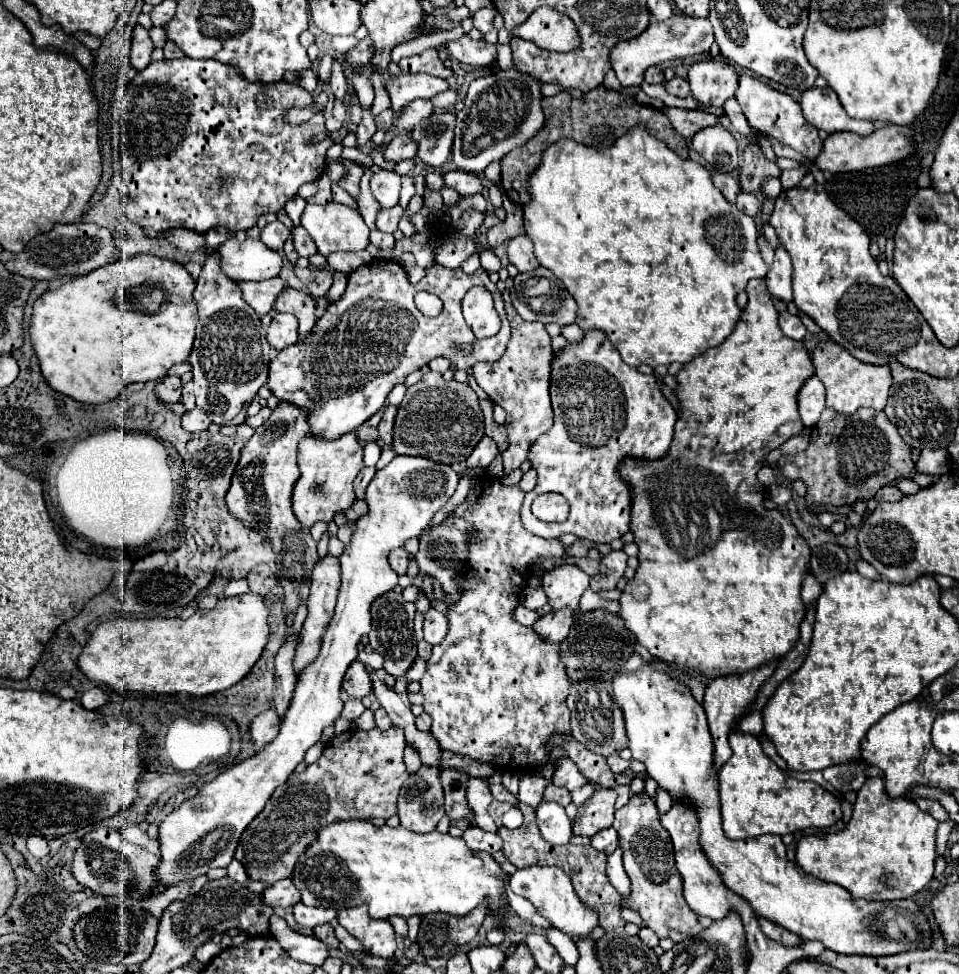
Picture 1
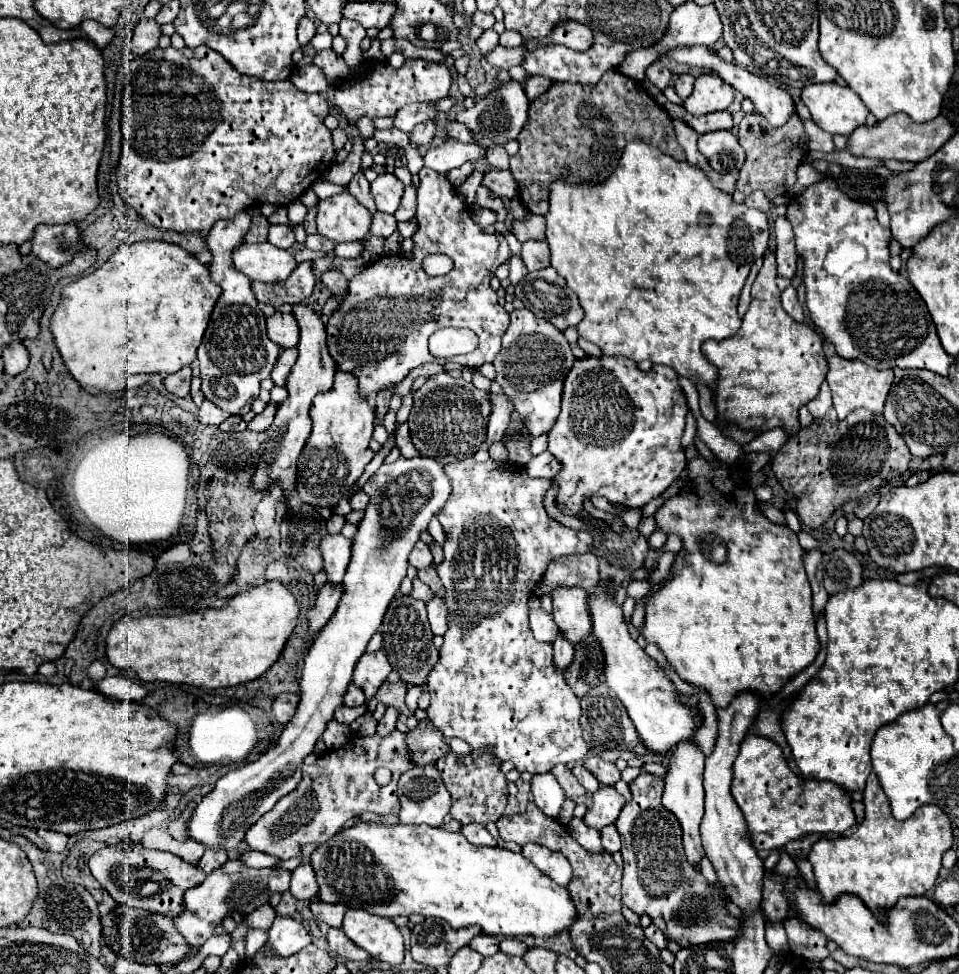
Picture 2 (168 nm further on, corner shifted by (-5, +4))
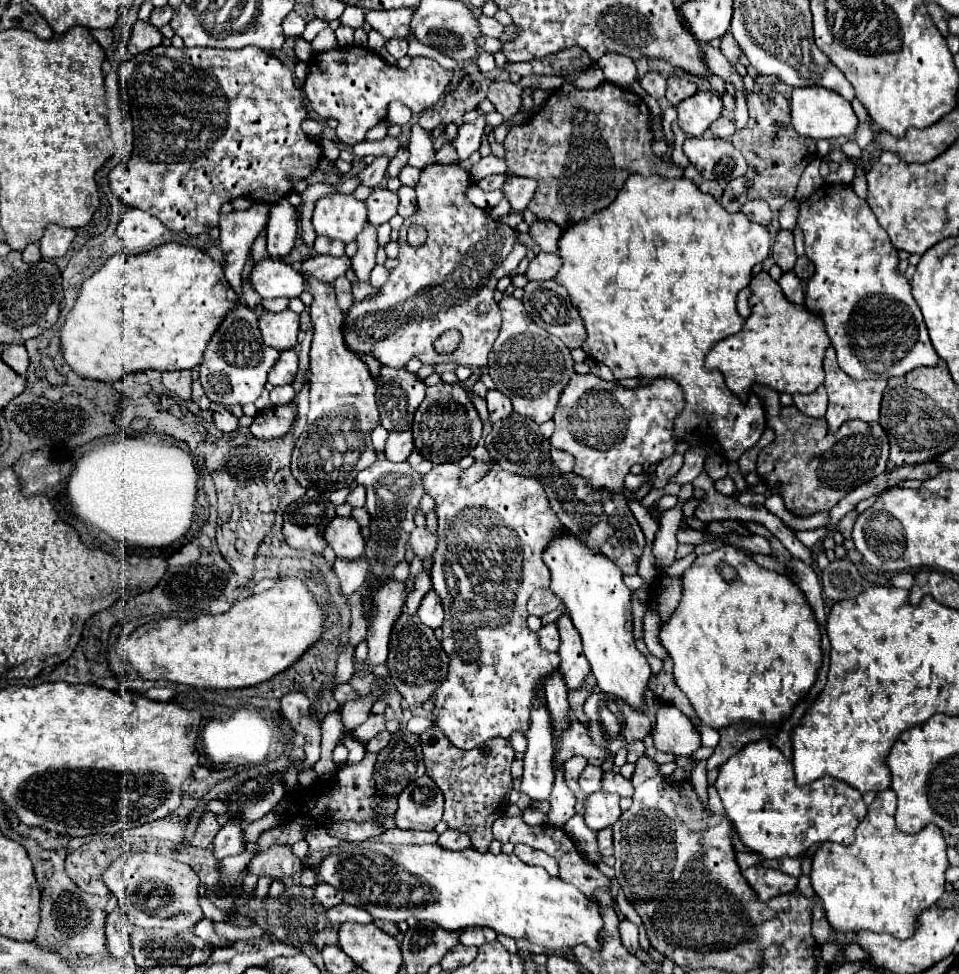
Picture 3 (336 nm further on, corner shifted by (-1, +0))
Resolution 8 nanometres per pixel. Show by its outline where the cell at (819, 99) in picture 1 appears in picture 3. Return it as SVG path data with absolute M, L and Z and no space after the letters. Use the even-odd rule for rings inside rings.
M805 86L805 88L795 88L791 94L791 122L797 134L821 140L821 138L853 138L859 126L859 120L851 108L851 102L841 98L837 92L821 88L821 86Z

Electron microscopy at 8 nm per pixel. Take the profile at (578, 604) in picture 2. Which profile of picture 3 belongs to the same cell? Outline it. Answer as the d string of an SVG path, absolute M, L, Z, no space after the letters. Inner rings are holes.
M563 614L557 620L557 628L561 632L561 664L559 672L563 676L563 682L569 690L579 690L585 684L585 678L591 672L591 666L581 650L581 636L577 634L575 626L569 622L569 616Z

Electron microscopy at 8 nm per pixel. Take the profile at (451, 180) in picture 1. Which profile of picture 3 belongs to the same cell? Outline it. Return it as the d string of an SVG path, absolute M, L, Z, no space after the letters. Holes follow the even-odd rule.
M511 176L503 184L503 192L509 198L511 208L519 210L519 212L523 212L527 208L535 190L537 190L537 182L531 178L523 178L523 176Z

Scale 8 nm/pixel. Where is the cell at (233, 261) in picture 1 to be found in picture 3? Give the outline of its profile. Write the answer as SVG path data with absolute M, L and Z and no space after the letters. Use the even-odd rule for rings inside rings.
M265 258L251 270L251 284L263 298L299 298L305 290L303 276L289 264Z

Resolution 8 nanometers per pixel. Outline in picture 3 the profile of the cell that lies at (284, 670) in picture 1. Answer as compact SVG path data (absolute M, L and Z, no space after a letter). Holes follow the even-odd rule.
M361 556L359 560L337 558L335 560L335 572L337 572L339 582L341 582L341 592L345 596L351 596L353 592L363 588L365 580L367 580L369 564L365 562L365 556Z

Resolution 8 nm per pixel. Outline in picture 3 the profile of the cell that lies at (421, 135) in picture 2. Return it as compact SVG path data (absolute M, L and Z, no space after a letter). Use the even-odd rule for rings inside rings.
M427 110L427 112L423 112L423 114L419 116L419 124L421 124L427 132L431 132L431 130L435 130L435 128L441 124L441 114L439 114L437 110Z

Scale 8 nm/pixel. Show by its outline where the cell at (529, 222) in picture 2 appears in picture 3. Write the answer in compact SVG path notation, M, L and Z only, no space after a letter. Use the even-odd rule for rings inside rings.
M539 220L539 222L531 224L531 236L541 246L543 252L557 252L557 242L559 242L561 234L563 234L563 230L553 222Z

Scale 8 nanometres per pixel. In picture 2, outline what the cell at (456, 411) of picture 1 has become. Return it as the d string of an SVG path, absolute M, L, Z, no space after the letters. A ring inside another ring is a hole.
M447 372L435 374L427 378L427 382L413 396L413 408L407 420L411 442L421 456L437 458L443 464L471 458L485 442L489 414L491 406L487 392L477 390L463 378L451 378Z

